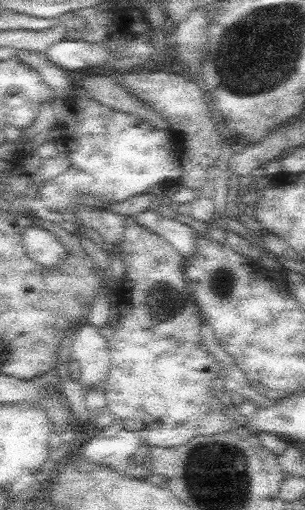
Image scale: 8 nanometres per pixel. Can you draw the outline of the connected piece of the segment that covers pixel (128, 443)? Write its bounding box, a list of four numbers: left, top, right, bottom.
[80,429,146,475]

